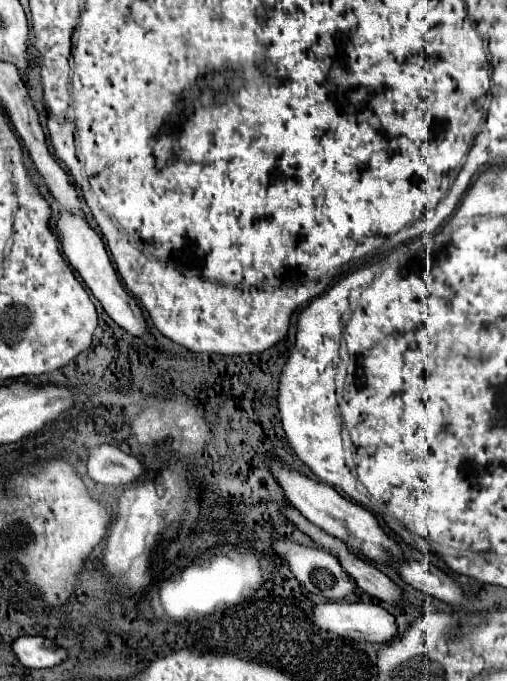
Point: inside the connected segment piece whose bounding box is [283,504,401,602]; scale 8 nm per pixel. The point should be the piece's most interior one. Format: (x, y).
(369, 579)

